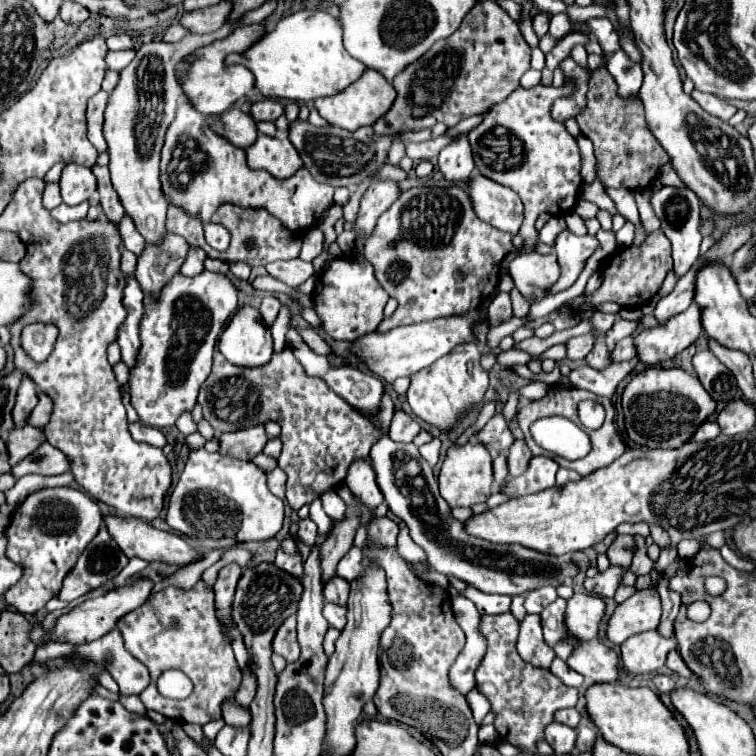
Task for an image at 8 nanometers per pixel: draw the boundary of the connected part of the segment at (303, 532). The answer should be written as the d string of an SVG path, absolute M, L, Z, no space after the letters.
M301 519L299 521L299 537L305 545L313 547L317 543L317 525L311 519Z

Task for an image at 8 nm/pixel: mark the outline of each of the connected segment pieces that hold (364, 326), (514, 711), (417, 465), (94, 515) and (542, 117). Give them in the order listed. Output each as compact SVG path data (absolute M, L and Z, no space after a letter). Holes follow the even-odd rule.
M333 259L327 271L317 277L317 285L313 291L315 311L321 319L321 329L333 337L343 341L355 341L357 337L375 331L383 321L383 307L389 295L377 283L373 275L373 267L369 263L355 263L347 259Z
M483 615L481 633L487 637L487 653L477 669L477 687L491 701L495 713L495 731L501 741L511 743L525 755L535 755L537 743L545 739L543 731L553 721L553 713L565 707L575 707L579 701L577 689L567 687L549 669L539 669L525 663L517 651L515 641L519 635L519 621L509 615Z
M381 437L373 445L371 465L377 473L377 483L389 509L407 523L413 541L427 553L427 561L437 573L459 577L483 593L509 597L525 595L545 585L559 587L579 573L579 567L573 561L563 561L555 555L545 555L517 543L489 543L469 535L465 525L451 515L445 499L441 499L437 479L415 445L403 445L391 441L389 437Z
M53 487L41 489L13 513L11 525L7 527L7 557L23 567L23 577L5 591L7 605L19 613L39 613L49 599L53 599L61 587L61 579L69 573L77 557L93 541L101 527L101 511L95 499L89 499L85 491L77 487Z
M569 79L563 87L545 87L535 85L531 89L515 89L507 99L493 105L485 119L467 133L475 167L481 175L511 187L523 201L523 225L519 233L525 237L525 251L531 251L537 241L535 221L539 213L547 211L551 215L563 215L571 211L579 199L579 147L577 140L571 136L564 124L551 119L549 107L559 97L569 97L575 91L573 79ZM505 127L507 131L501 131Z

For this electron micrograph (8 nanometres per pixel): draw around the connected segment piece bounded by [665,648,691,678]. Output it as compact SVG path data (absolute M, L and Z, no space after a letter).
M674 649L667 656L667 661L665 664L670 670L678 673L683 677L691 677L691 671L685 667L685 663L681 661L681 657L679 657L678 649Z

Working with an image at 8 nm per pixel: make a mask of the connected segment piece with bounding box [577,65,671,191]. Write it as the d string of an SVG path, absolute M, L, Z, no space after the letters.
M605 65L595 69L593 83L589 85L587 109L581 115L577 115L577 123L581 133L593 143L597 175L603 187L635 191L653 185L659 177L661 167L667 165L671 159L649 131L641 99L637 95L633 95L631 99L623 99L619 97L617 89L619 87L615 79L609 75Z

